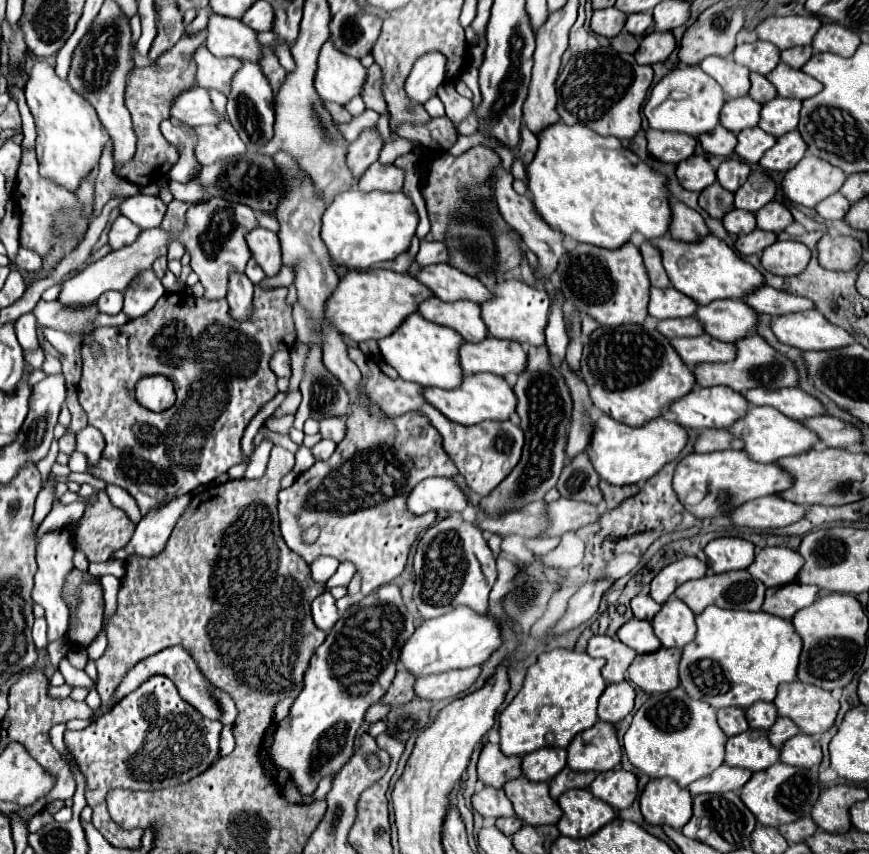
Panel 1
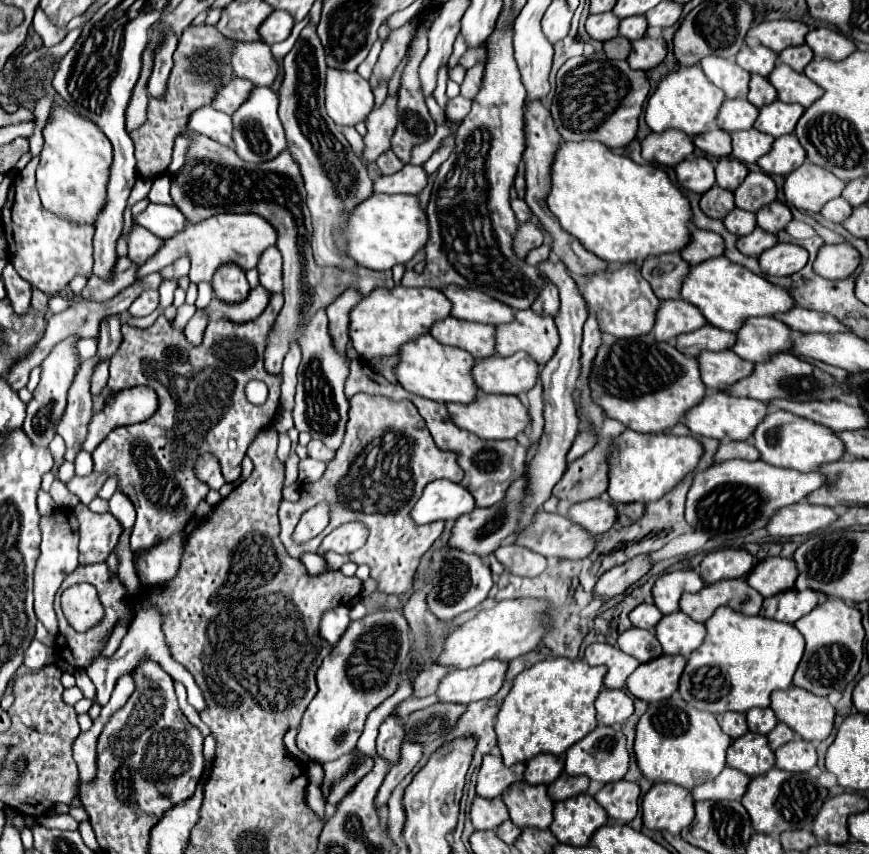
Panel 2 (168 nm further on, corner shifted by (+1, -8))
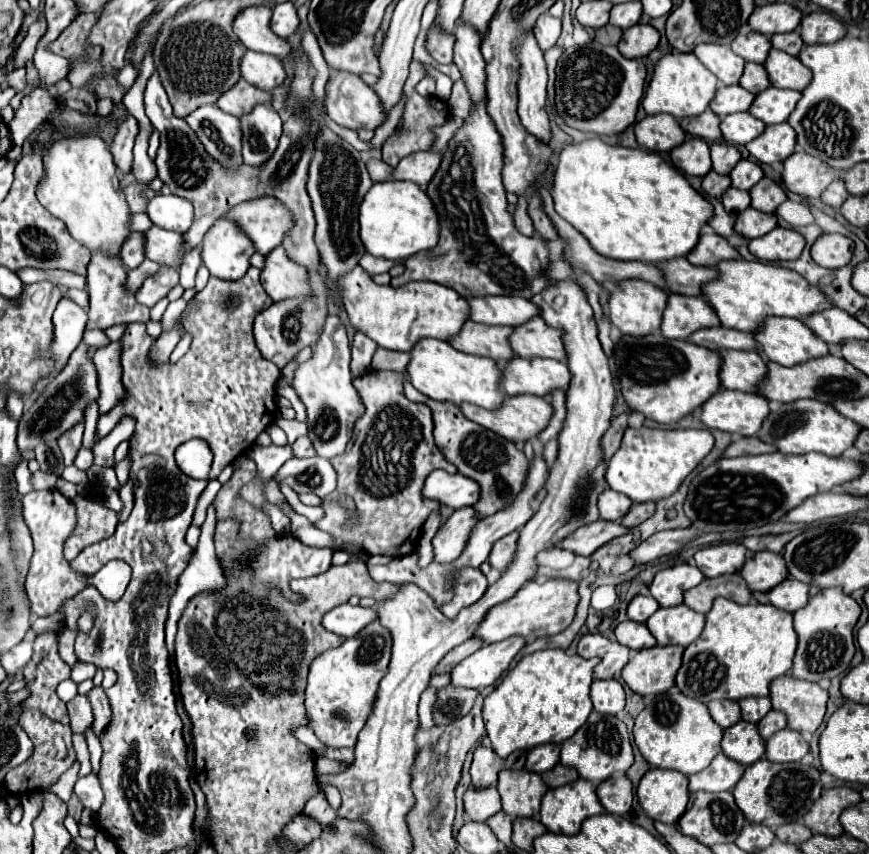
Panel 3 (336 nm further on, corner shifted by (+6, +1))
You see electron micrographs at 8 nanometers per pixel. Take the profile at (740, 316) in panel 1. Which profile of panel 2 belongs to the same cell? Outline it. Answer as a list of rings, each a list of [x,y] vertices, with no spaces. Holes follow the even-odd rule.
[[[771,316],[747,318],[731,350],[749,362],[763,362],[775,352],[791,348],[791,328]]]

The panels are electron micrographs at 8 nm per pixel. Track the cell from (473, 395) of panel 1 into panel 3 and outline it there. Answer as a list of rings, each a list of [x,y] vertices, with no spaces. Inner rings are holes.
[[[534,395],[506,397],[506,401],[502,403],[502,407],[496,409],[496,411],[482,409],[482,407],[470,405],[470,403],[462,403],[460,409],[462,409],[462,413],[464,413],[470,421],[474,421],[474,423],[478,423],[478,425],[482,425],[482,427],[486,427],[486,429],[490,429],[490,431],[494,431],[494,433],[498,433],[500,437],[504,437],[504,439],[508,439],[508,441],[514,441],[516,445],[518,445],[518,443],[526,443],[526,441],[538,437],[538,433],[540,433],[542,429],[546,429],[548,421],[550,421],[550,417],[552,417],[552,411],[554,411],[552,405],[550,405],[546,399],[534,397]]]

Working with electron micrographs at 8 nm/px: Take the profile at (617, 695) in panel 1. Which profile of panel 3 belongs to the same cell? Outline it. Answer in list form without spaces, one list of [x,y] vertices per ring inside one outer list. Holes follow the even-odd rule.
[[[596,679],[590,687],[594,709],[604,715],[616,715],[624,709],[624,689],[616,679]]]

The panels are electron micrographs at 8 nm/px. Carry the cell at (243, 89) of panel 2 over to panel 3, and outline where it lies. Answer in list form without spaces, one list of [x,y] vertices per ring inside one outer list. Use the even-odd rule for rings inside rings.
[[[240,79],[230,91],[226,91],[220,99],[218,99],[218,107],[224,113],[236,115],[240,117],[242,113],[250,113],[250,109],[258,103],[272,103],[272,93],[260,91],[256,87],[252,87],[250,83],[246,83],[244,79]]]

